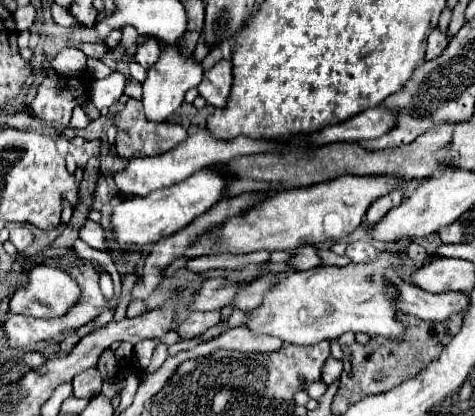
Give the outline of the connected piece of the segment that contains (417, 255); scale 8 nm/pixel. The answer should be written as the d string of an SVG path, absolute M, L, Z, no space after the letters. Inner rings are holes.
M409 244L405 252L407 252L407 258L411 258L413 262L423 262L425 258L427 258L427 260L437 258L437 256L427 256L427 254L425 254L425 248L419 246L419 244Z

